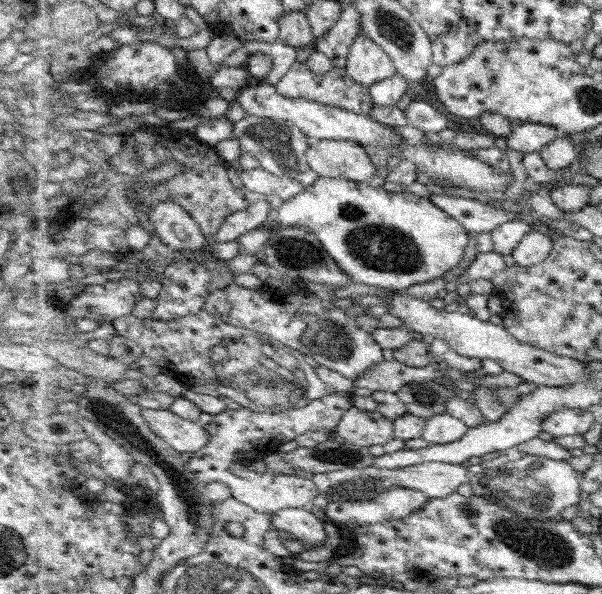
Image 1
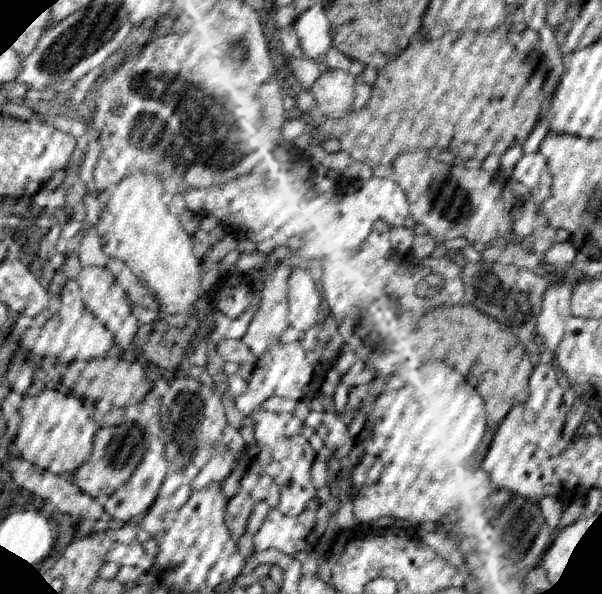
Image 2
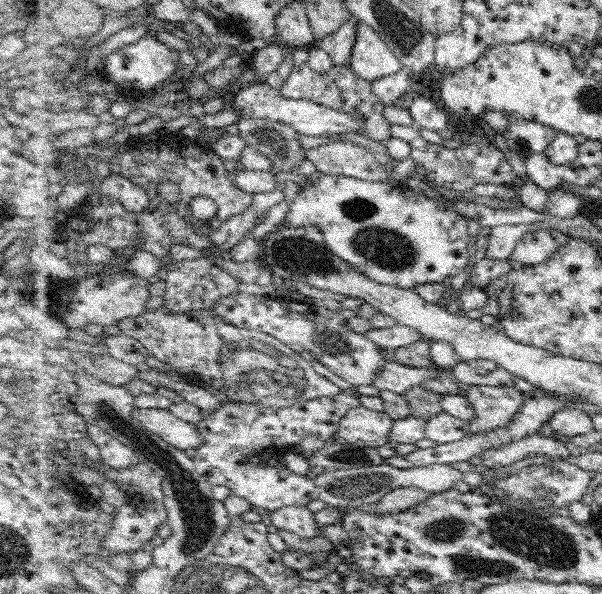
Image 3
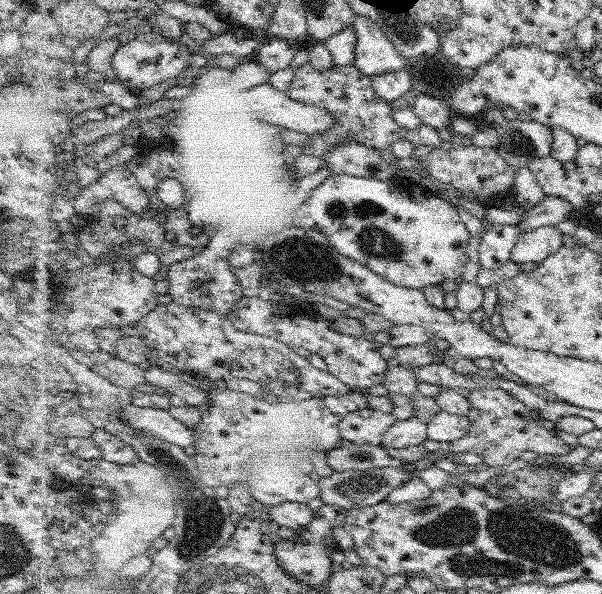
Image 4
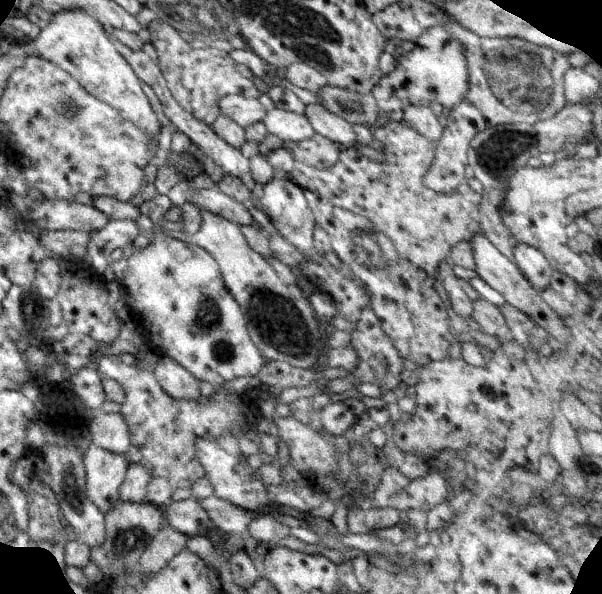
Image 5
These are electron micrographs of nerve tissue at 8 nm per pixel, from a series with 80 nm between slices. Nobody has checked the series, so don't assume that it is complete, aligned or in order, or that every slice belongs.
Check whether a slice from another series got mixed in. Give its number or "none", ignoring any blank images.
2

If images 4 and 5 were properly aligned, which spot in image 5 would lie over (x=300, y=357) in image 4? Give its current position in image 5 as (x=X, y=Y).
(x=333, y=247)

